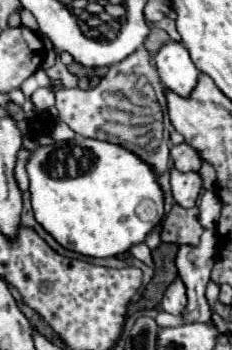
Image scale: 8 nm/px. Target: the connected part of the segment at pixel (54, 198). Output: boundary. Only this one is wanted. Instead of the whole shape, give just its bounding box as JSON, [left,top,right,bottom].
[27,135,163,257]

